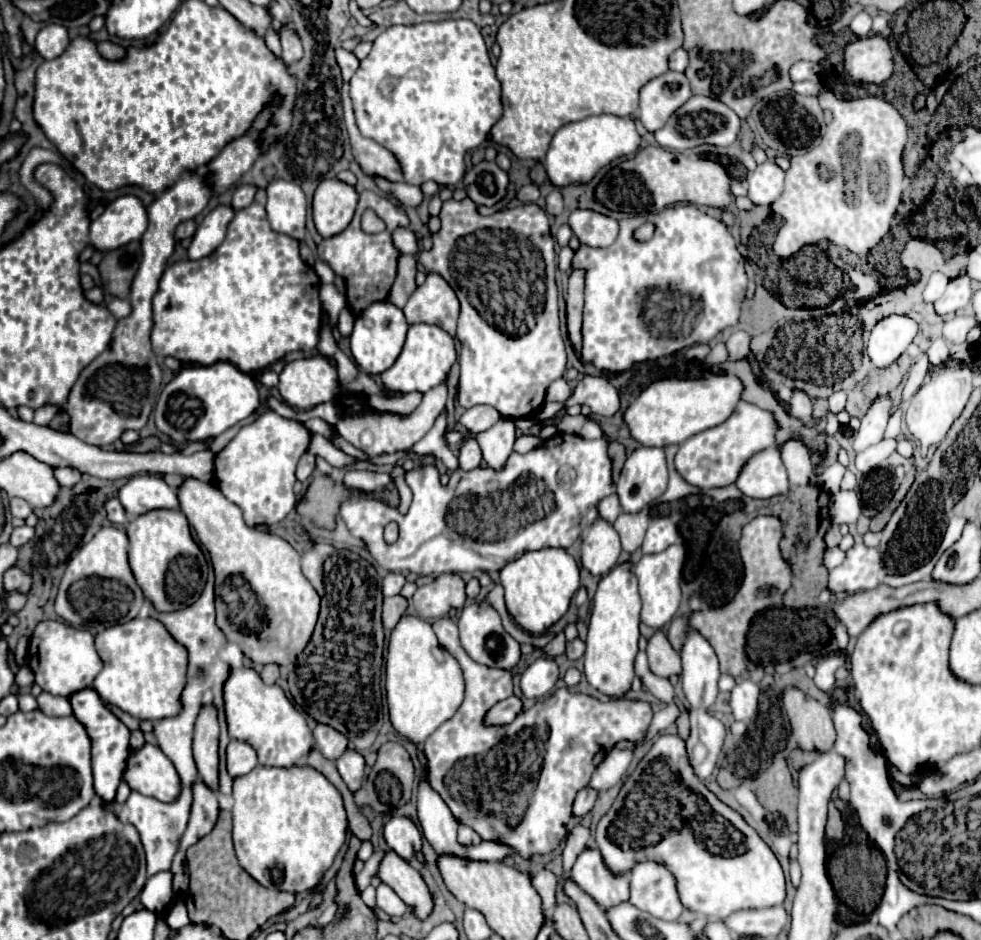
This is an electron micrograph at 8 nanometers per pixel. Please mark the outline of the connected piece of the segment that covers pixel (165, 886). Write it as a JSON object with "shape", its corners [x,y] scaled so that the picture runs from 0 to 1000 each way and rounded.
{"shape":[[[172,927],[152,933],[150,941],[144,948],[146,963],[156,971],[168,969],[174,954],[176,954],[176,948],[174,948],[174,929]]]}

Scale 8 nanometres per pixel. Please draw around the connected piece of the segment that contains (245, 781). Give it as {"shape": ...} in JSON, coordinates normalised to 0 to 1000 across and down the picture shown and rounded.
{"shape":[[[262,814],[256,822],[238,831],[238,897],[246,922],[272,946],[305,950],[319,946],[329,929],[339,920],[341,910],[352,897],[354,867],[346,841],[329,822],[313,814],[270,816]]]}

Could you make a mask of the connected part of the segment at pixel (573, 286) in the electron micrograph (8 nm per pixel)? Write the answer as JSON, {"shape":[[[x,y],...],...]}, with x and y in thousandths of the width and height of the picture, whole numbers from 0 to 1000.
{"shape":[[[582,288],[580,310],[578,310],[578,354],[588,378],[592,376],[594,367],[592,333],[594,333],[594,290]]]}

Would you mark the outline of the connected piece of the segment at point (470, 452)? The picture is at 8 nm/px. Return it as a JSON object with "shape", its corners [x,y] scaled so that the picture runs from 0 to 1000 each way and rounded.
{"shape":[[[476,465],[468,480],[468,497],[472,501],[480,501],[488,495],[490,495],[490,476],[482,465]]]}

